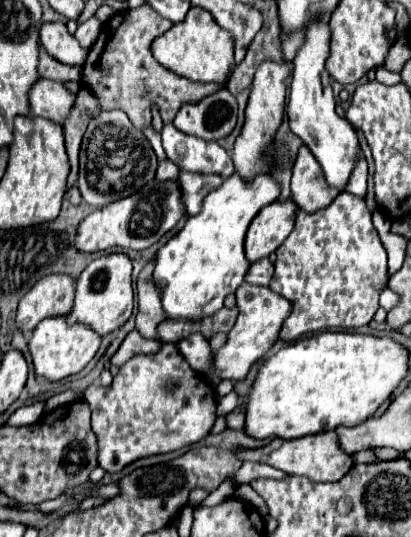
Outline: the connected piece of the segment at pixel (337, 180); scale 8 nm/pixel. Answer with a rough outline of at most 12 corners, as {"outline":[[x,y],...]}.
{"outline":[[326,16],[294,56],[290,130],[344,188],[360,144],[336,114]]}

